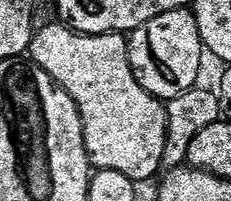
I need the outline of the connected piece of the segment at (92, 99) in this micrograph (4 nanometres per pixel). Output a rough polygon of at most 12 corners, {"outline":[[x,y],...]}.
{"outline":[[36,28],[30,60],[73,99],[95,169],[164,168],[167,111],[122,33]]}

